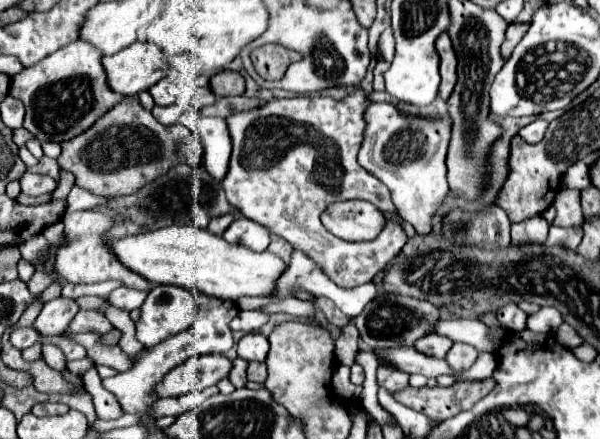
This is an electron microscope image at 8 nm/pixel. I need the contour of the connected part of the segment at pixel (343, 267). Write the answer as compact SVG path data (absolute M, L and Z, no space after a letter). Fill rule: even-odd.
M360 89L342 101L334 101L330 97L292 97L292 99L274 99L270 103L260 105L258 109L250 109L250 113L232 113L226 117L226 125L232 137L232 157L226 177L222 179L222 187L226 191L228 201L252 221L266 225L274 235L284 237L294 249L308 255L336 285L340 287L356 287L374 279L408 243L408 235L398 221L387 221L380 234L372 241L342 241L330 235L320 215L334 201L348 199L364 199L382 209L384 213L394 211L394 203L390 199L390 191L382 181L378 181L372 173L368 173L356 161L362 143L364 131L364 109L368 107L368 99Z

